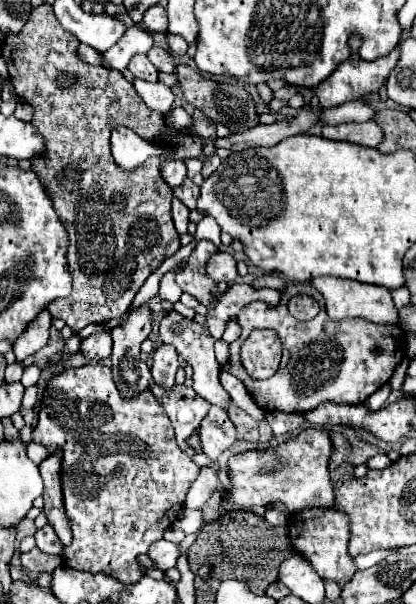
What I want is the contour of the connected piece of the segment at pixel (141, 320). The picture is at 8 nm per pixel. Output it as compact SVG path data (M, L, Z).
M146 308L134 310L128 316L124 326L118 326L112 330L112 340L114 340L114 348L110 354L112 374L114 374L114 384L118 386L118 392L122 394L122 398L136 398L142 390L152 390L154 386L154 380L146 362L140 360L140 344L148 338L148 334L150 334L150 312Z

